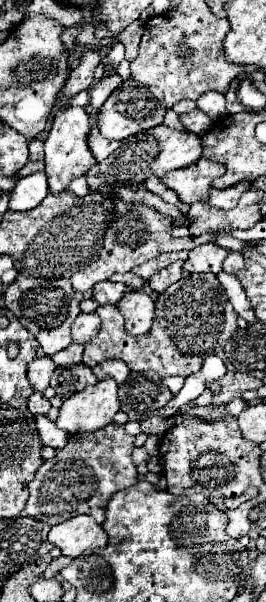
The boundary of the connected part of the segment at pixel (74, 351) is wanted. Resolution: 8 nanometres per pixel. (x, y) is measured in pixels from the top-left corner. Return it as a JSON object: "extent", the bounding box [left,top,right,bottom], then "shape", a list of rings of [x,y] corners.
{"extent":[52,344,84,366],"shape":[[[70,344],[66,350],[62,350],[62,352],[56,352],[56,354],[52,356],[52,358],[54,358],[54,364],[56,364],[56,366],[80,364],[82,350],[84,350],[84,346],[82,346],[82,344]]]}

